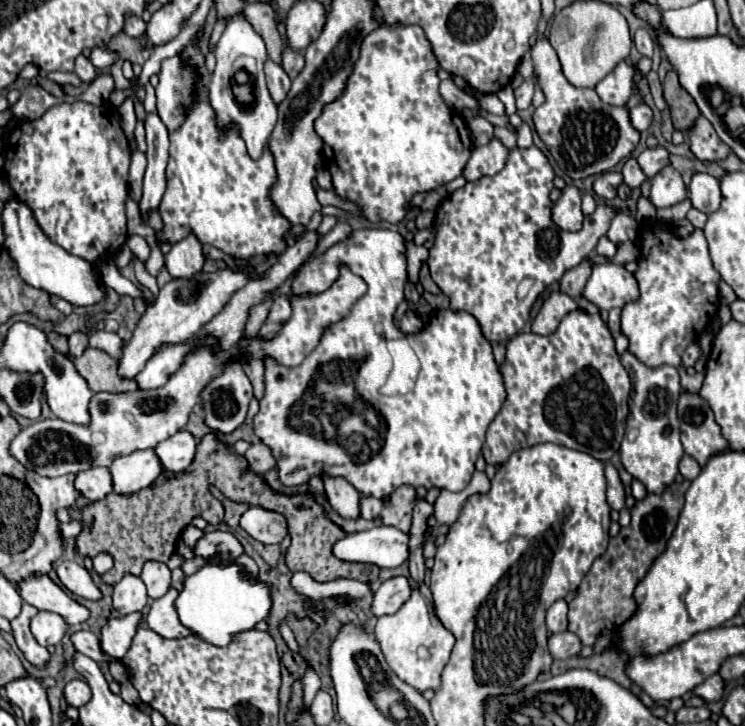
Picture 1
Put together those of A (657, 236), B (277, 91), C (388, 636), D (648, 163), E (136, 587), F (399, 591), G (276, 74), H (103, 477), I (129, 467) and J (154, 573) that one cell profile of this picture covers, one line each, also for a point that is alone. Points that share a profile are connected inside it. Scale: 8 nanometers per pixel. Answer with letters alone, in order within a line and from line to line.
A
B G
C
D
E
F
H
I
J

